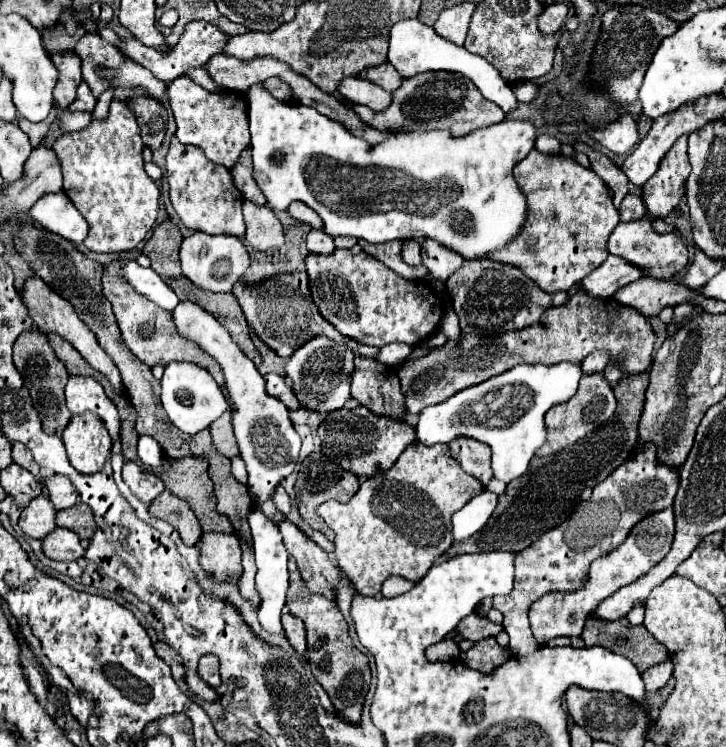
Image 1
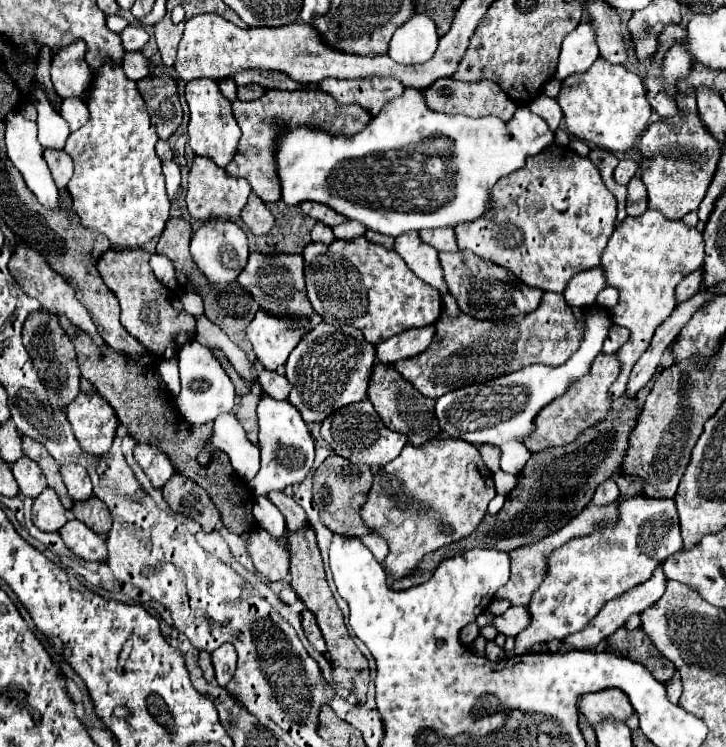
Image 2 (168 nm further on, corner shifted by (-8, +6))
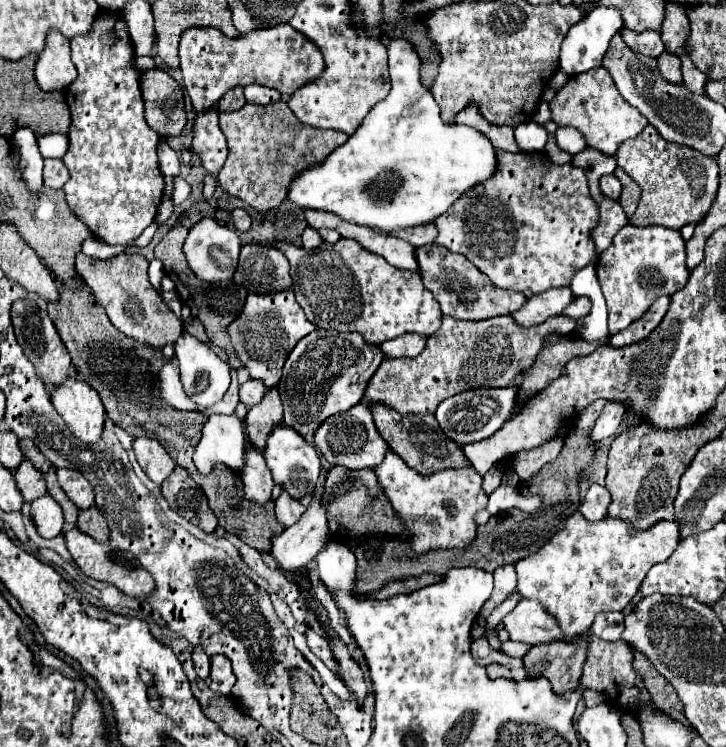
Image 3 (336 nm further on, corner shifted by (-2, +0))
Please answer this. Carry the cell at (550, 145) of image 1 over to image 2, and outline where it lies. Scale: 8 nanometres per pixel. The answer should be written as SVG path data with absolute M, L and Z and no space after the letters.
M540 93L540 95L535 97L533 102L531 101L531 103L529 103L528 107L533 113L543 117L543 119L547 121L549 128L555 131L555 129L559 127L563 113L558 101L553 100L556 99L549 98L543 95L543 93Z

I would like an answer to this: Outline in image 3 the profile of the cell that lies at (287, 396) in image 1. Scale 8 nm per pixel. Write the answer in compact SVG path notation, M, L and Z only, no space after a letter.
M249 379L249 381L243 383L241 389L239 389L239 397L241 397L241 401L243 401L247 407L257 405L257 403L263 399L265 393L267 393L267 387L265 387L261 381L257 381L257 379Z

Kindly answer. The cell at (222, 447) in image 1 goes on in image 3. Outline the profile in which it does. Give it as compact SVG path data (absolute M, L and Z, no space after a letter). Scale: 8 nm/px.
M271 387L265 393L265 399L259 405L253 405L247 411L247 417L243 421L245 425L245 433L247 433L247 441L253 449L263 451L265 449L265 439L269 435L269 427L277 425L283 421L283 407L281 407L281 399L275 387Z

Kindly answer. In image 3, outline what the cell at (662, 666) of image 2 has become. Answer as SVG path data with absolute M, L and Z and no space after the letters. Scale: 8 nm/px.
M633 651L633 669L637 671L637 675L643 677L643 683L647 687L653 703L661 711L665 711L667 715L671 715L671 717L687 723L687 719L683 715L683 703L679 701L677 693L673 691L673 685L639 651Z

